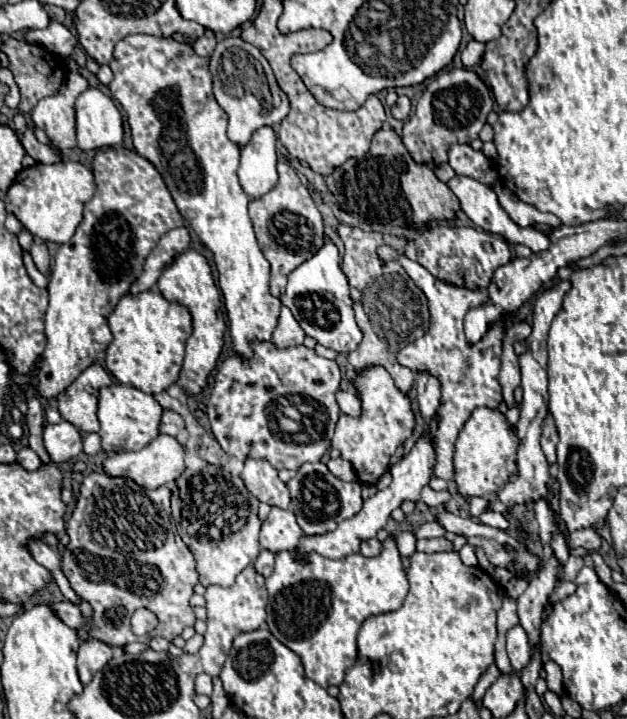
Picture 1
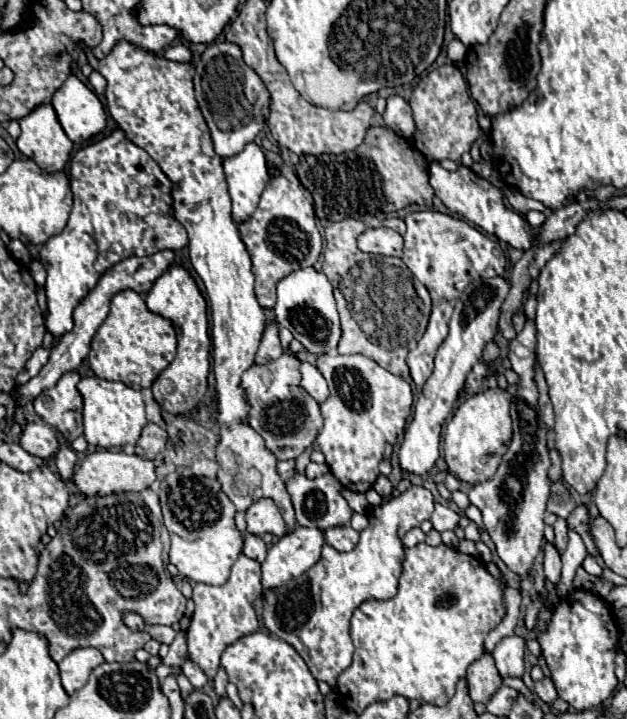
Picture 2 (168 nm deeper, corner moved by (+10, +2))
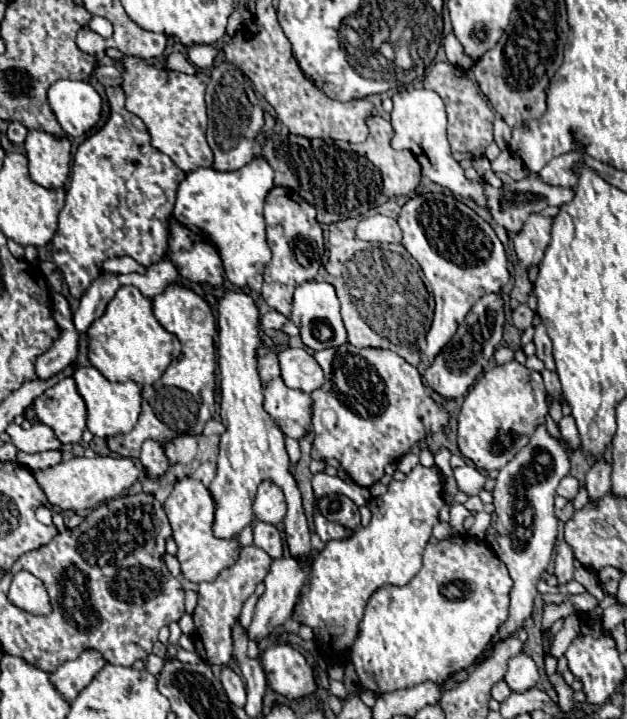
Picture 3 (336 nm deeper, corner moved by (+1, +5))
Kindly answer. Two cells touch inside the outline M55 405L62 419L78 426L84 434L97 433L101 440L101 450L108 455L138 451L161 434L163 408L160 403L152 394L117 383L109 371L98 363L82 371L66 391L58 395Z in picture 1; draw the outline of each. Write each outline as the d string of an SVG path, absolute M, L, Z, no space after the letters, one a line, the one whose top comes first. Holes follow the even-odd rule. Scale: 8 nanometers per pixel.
M98 363L90 365L58 395L55 405L62 419L78 426L84 434L97 433L100 430L97 417L99 392L113 381L107 369Z
M113 381L109 387L103 387L99 392L97 410L100 424L97 434L101 440L101 450L109 455L143 449L161 434L162 413L162 406L152 394L146 394L136 387L119 384L116 381Z

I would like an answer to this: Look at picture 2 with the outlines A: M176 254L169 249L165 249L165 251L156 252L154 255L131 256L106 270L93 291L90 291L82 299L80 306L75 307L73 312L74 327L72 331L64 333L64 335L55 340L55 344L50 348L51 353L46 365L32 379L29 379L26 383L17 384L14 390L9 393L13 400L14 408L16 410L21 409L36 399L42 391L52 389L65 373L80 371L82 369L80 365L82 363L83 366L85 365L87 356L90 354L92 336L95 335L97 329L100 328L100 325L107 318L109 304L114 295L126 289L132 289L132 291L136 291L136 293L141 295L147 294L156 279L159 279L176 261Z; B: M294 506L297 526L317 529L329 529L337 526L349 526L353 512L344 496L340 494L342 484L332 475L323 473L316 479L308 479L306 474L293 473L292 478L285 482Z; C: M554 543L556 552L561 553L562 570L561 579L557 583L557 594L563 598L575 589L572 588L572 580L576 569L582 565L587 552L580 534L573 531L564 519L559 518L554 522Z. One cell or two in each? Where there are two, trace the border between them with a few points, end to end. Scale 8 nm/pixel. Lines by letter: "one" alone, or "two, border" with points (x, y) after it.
A: one
B: one
C: two, border (567, 526), (568, 542), (566, 548), (561, 553)

